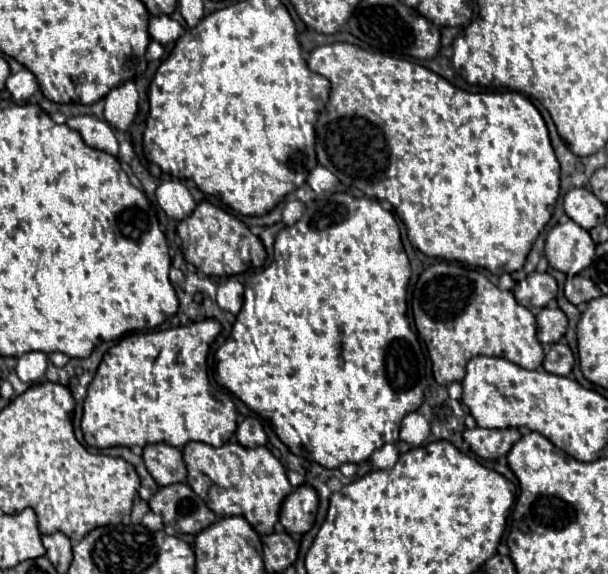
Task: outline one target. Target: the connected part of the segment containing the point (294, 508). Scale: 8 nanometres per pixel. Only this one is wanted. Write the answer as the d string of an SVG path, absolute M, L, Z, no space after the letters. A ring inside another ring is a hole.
M309 485L297 487L283 501L283 507L281 507L281 513L279 513L279 521L285 527L285 531L289 535L307 533L315 523L313 509L317 513L317 503L319 503L319 499L317 499L317 493L313 497L313 487L309 487ZM313 499L315 499L315 503L313 503Z

